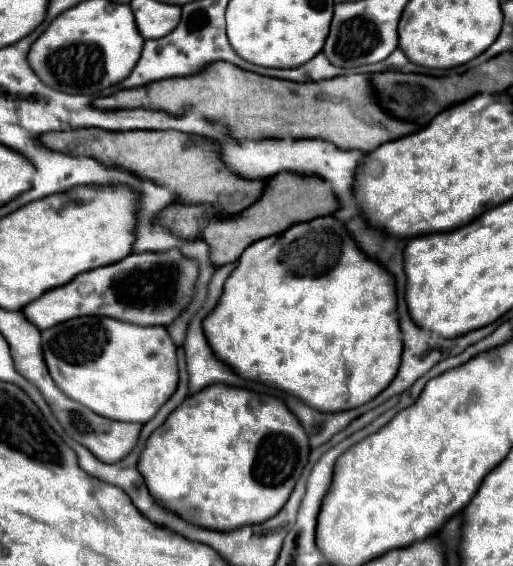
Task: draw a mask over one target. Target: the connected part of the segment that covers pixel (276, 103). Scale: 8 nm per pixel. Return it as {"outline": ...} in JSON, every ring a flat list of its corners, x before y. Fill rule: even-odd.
{"outline":[[226,61,210,63,194,75,170,77,94,99,92,107,102,111,142,107,166,111,172,117,200,115,206,121,218,121,240,143,260,139,324,139,344,151,356,149,362,153,370,153,382,143,402,139,418,129,416,123,406,123,380,111,368,75,340,75,318,83,296,83,262,77]]}

